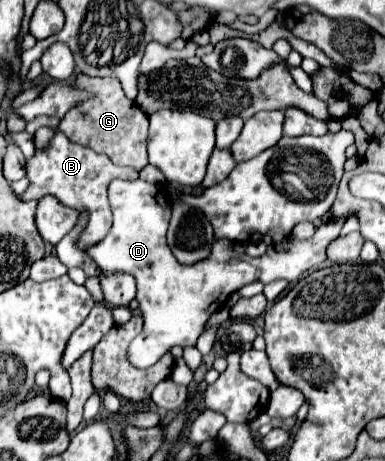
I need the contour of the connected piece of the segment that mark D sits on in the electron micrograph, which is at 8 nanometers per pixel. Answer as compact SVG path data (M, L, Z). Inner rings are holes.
M113 180L109 184L109 206L111 206L111 212L113 212L113 228L111 232L107 234L105 240L101 240L95 248L89 248L87 254L93 256L93 260L101 266L101 270L111 270L111 272L119 272L119 270L125 270L125 272L131 272L135 276L137 284L136 299L139 302L139 310L145 318L145 326L143 326L143 332L138 334L130 343L127 359L131 360L131 364L135 364L137 368L149 368L153 366L171 346L195 346L207 318L217 312L219 308L225 306L227 298L231 292L239 290L241 286L245 284L251 284L255 280L261 280L263 284L269 284L277 278L285 278L289 282L297 280L303 272L307 272L309 268L315 268L315 266L321 266L327 262L327 246L339 236L345 220L349 216L353 216L353 212L349 212L347 216L341 216L341 218L327 218L323 224L319 224L319 228L315 230L315 234L307 240L297 240L297 238L287 238L287 244L277 244L275 246L269 246L267 248L267 254L263 256L247 256L247 254L237 254L233 248L231 248L231 242L229 240L215 240L213 244L213 252L207 260L203 262L197 262L193 266L183 266L175 260L173 252L169 250L167 246L167 240L165 240L165 234L167 234L167 226L169 226L169 218L171 218L171 198L167 194L167 190L163 186L157 186L157 184L149 184L145 180Z

